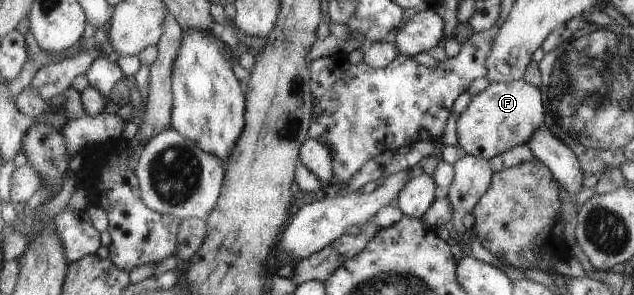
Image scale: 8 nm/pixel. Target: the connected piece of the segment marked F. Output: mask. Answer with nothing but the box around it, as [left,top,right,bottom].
[457,79,547,159]

